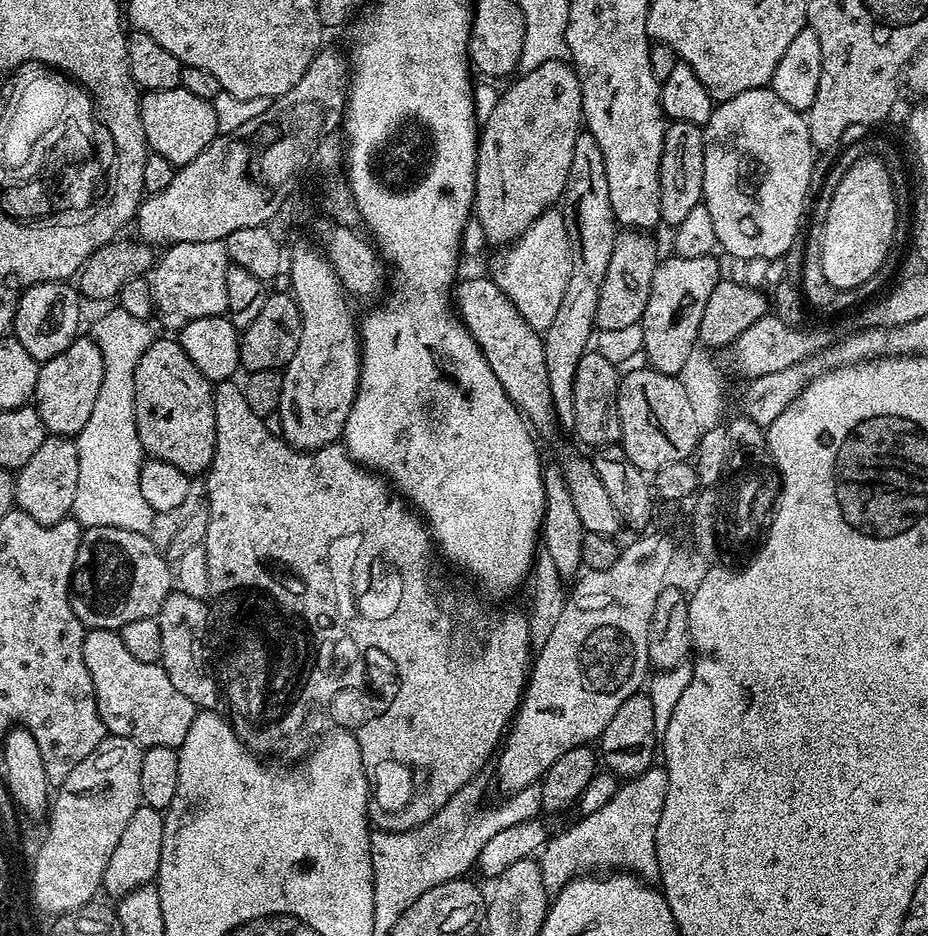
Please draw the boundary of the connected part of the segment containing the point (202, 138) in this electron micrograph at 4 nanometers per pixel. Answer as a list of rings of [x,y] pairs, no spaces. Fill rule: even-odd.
[[[181,87],[144,92],[140,98],[140,117],[149,149],[162,154],[166,162],[177,166],[194,162],[194,158],[206,151],[218,135],[213,101],[198,98]]]

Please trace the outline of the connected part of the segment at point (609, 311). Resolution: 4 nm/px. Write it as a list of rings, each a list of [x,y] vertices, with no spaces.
[[[644,230],[617,231],[614,250],[610,253],[610,266],[606,266],[598,298],[596,325],[600,330],[626,328],[639,323],[649,301],[650,286],[658,263],[656,244]]]

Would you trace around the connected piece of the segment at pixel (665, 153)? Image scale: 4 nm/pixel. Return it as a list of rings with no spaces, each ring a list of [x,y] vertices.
[[[671,121],[664,129],[664,145],[660,159],[660,224],[675,230],[690,210],[704,198],[704,129],[690,122]]]

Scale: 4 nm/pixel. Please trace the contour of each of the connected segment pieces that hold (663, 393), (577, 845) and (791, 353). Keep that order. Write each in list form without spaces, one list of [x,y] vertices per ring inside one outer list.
[[[651,366],[634,370],[633,373],[621,375],[618,390],[618,418],[620,419],[620,447],[626,450],[626,458],[638,466],[646,474],[655,474],[662,466],[670,466],[670,462],[688,460],[695,453],[696,445],[700,442],[701,430],[697,419],[694,418],[692,407],[683,389],[683,382],[676,376],[667,376]]]
[[[663,766],[647,768],[642,775],[621,783],[614,798],[602,810],[581,815],[581,820],[565,832],[549,835],[538,856],[542,880],[549,893],[559,894],[577,876],[601,870],[630,870],[631,875],[645,882],[659,881],[656,831],[658,818],[662,818],[666,806],[667,785],[668,772]]]
[[[773,314],[761,318],[750,326],[750,330],[742,330],[742,334],[734,341],[736,348],[736,368],[744,378],[755,378],[762,374],[774,374],[774,370],[786,370],[786,366],[794,366],[810,356],[818,356],[822,350],[831,348],[838,336],[828,328],[808,328],[787,325]]]

